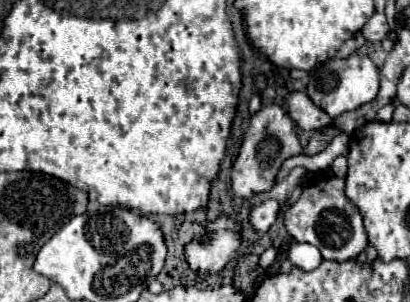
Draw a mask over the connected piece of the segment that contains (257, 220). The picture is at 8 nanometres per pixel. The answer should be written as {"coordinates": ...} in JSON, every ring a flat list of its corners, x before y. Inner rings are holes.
{"coordinates":[[269,199,269,201,253,207,253,211,251,211,251,225,255,227,255,231,263,233,275,223,277,213,279,213,279,203,275,199]]}

